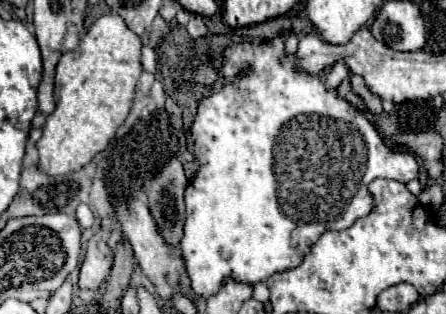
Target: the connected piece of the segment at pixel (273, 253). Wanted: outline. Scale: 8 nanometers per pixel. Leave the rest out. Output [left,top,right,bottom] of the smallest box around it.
[180,36,418,298]

